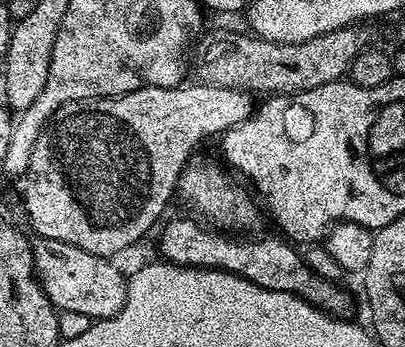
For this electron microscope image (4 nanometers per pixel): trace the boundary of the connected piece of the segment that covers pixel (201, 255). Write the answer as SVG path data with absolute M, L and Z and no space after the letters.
M186 216L190 218L174 218L170 223L167 224L166 227L163 225L161 227L162 235L158 238L158 250L163 259L168 262L175 262L177 266L196 266L200 270L226 270L230 274L238 274L244 280L248 280L252 284L256 284L260 288L268 288L272 292L288 292L289 294L296 294L299 298L305 298L306 301L311 302L312 305L318 310L325 310L328 314L333 314L335 316L346 316L349 315L350 310L350 294L346 290L341 290L339 283L337 281L330 281L328 279L324 279L320 277L318 274L313 274L310 271L310 268L306 266L306 262L303 258L303 255L299 253L297 249L289 241L286 241L283 237L277 236L278 238L250 238L254 236L246 236L243 242L233 242L231 235L226 232L215 232L209 225L203 224L197 217L194 216Z

